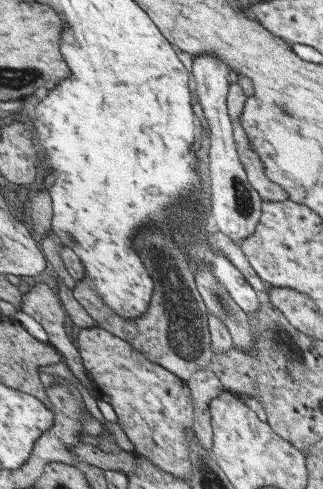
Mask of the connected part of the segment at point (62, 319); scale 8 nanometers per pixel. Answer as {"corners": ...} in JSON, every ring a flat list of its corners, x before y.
{"corners":[[46,278,39,279,36,286,23,294,23,303,20,309,44,326,50,335,48,343,65,357,67,368,79,380,79,383,87,390,92,389,93,397,98,399,98,392,86,375,80,352,70,342,68,314,58,293,56,294,50,288,50,283]]}

